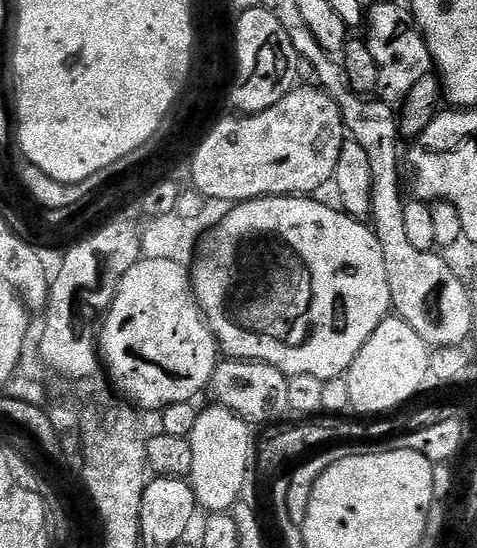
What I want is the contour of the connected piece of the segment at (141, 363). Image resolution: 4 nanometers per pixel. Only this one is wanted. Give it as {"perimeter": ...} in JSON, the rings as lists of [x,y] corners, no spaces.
{"perimeter":[[[143,258],[138,263],[134,263],[134,267],[130,267],[130,271],[126,271],[126,275],[122,279],[120,288],[116,291],[116,298],[112,300],[112,308],[104,314],[102,324],[98,329],[98,340],[100,343],[100,356],[102,358],[103,368],[108,369],[108,377],[112,380],[112,385],[117,389],[119,396],[125,402],[131,403],[137,410],[156,409],[155,411],[163,411],[177,405],[183,401],[192,401],[200,392],[207,390],[212,384],[212,376],[218,364],[218,346],[216,337],[212,334],[212,328],[208,326],[208,322],[204,319],[204,313],[200,309],[199,303],[196,301],[196,292],[192,290],[192,279],[189,270],[178,262],[172,262],[170,259],[148,259]]]}

